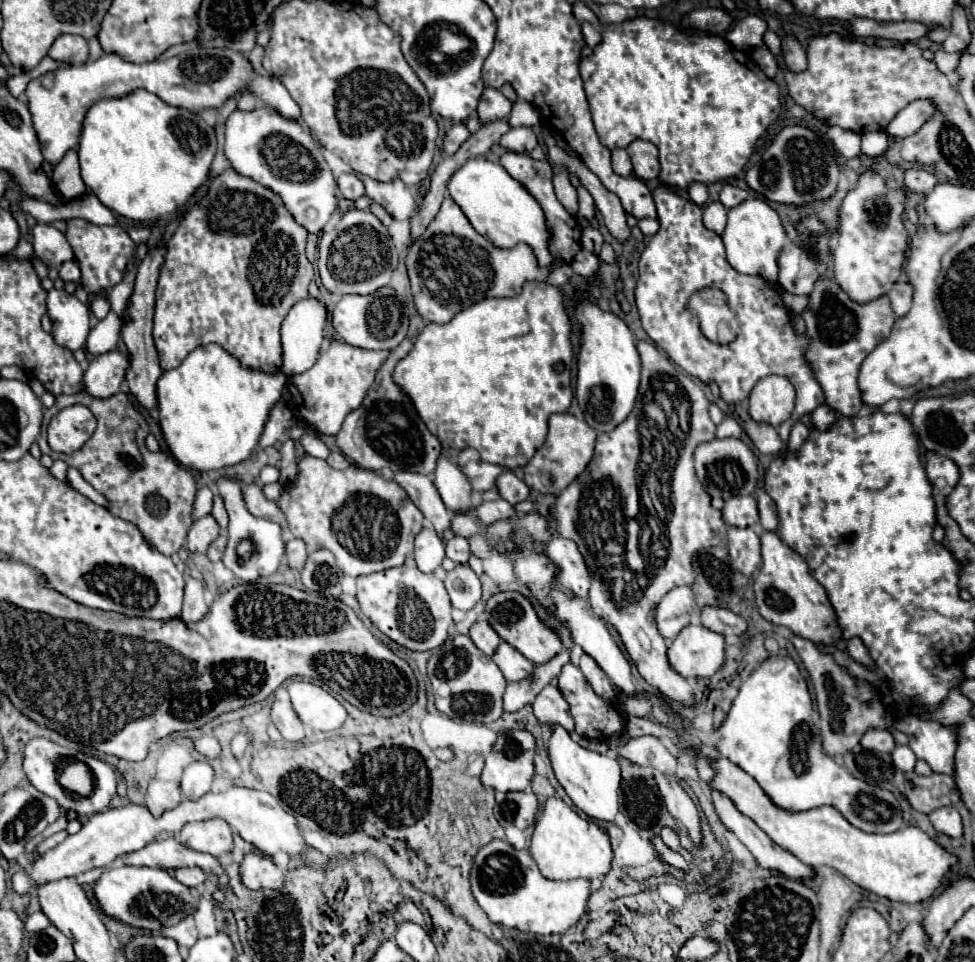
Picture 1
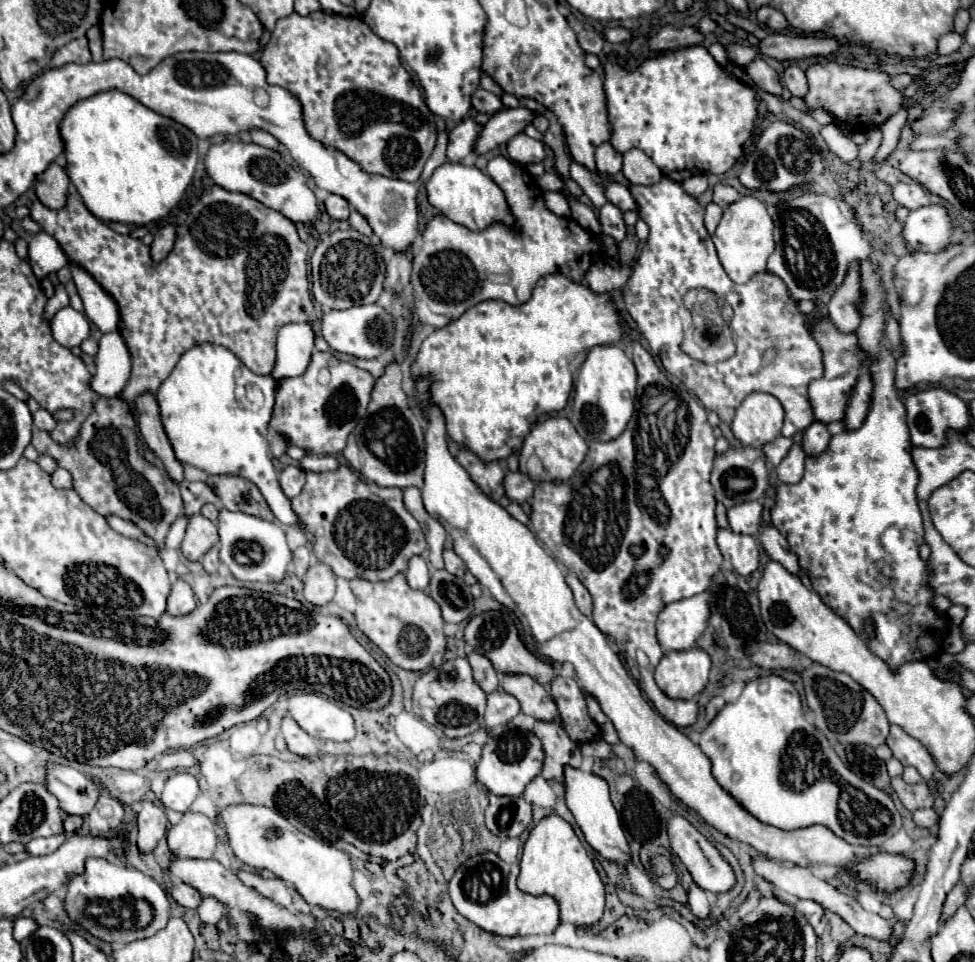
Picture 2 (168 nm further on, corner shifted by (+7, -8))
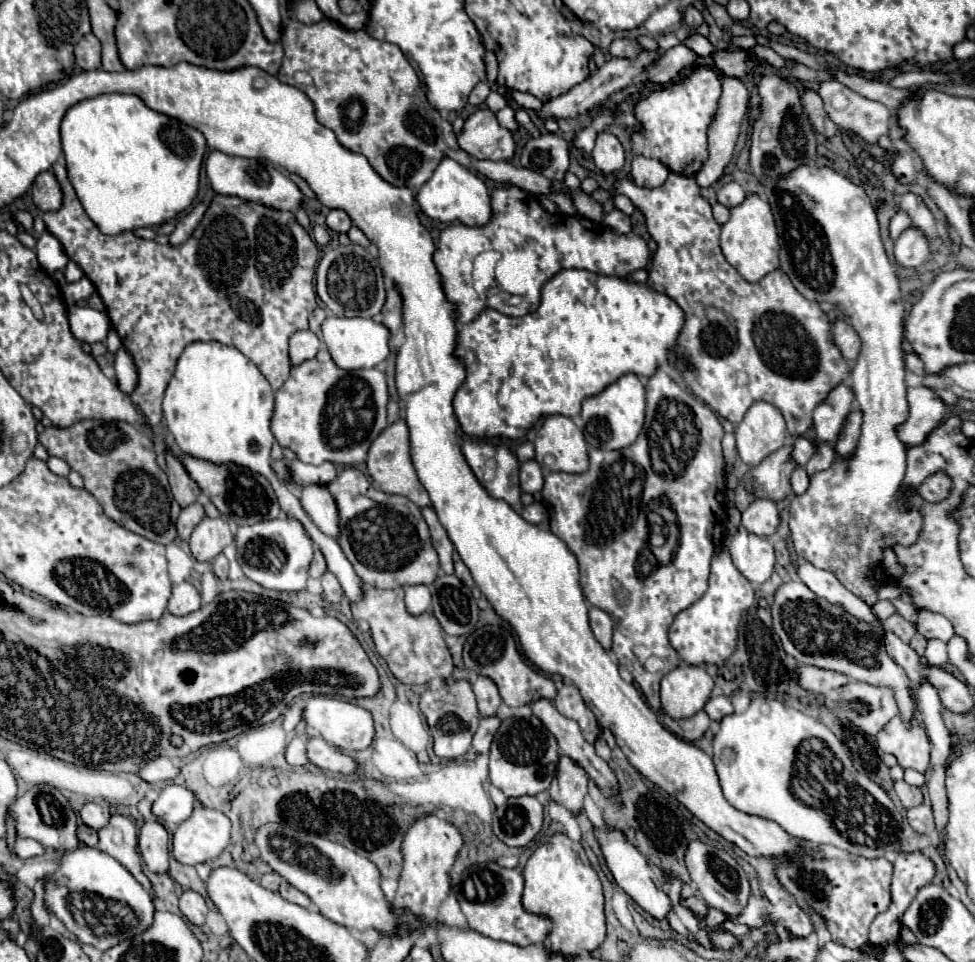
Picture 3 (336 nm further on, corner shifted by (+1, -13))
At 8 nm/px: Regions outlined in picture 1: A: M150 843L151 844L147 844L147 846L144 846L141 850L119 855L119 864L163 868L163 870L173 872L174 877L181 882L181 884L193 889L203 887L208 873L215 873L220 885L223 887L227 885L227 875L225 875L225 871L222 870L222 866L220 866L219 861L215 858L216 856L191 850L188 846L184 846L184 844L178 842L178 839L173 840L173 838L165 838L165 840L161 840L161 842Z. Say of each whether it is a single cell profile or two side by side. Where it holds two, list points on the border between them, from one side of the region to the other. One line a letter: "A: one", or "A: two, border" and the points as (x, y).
A: two, border (172, 871), (176, 867), (197, 865), (207, 873)

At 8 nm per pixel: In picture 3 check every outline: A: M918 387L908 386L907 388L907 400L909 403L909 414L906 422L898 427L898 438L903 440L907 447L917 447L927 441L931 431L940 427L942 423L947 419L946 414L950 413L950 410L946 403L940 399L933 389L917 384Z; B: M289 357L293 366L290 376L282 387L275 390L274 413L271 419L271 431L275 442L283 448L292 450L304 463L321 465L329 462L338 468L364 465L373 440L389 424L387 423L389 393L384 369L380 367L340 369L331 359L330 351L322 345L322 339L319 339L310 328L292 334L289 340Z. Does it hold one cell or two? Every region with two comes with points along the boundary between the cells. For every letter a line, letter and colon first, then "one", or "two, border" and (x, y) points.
A: one
B: two, border (322, 345), (313, 358), (293, 366)

